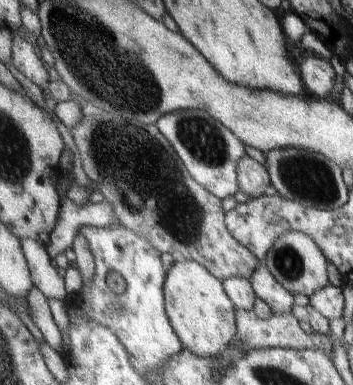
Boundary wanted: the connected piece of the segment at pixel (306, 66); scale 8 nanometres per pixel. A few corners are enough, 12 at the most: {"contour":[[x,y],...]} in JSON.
{"contour":[[309,56],[298,68],[311,95],[332,95],[337,74],[326,58]]}

